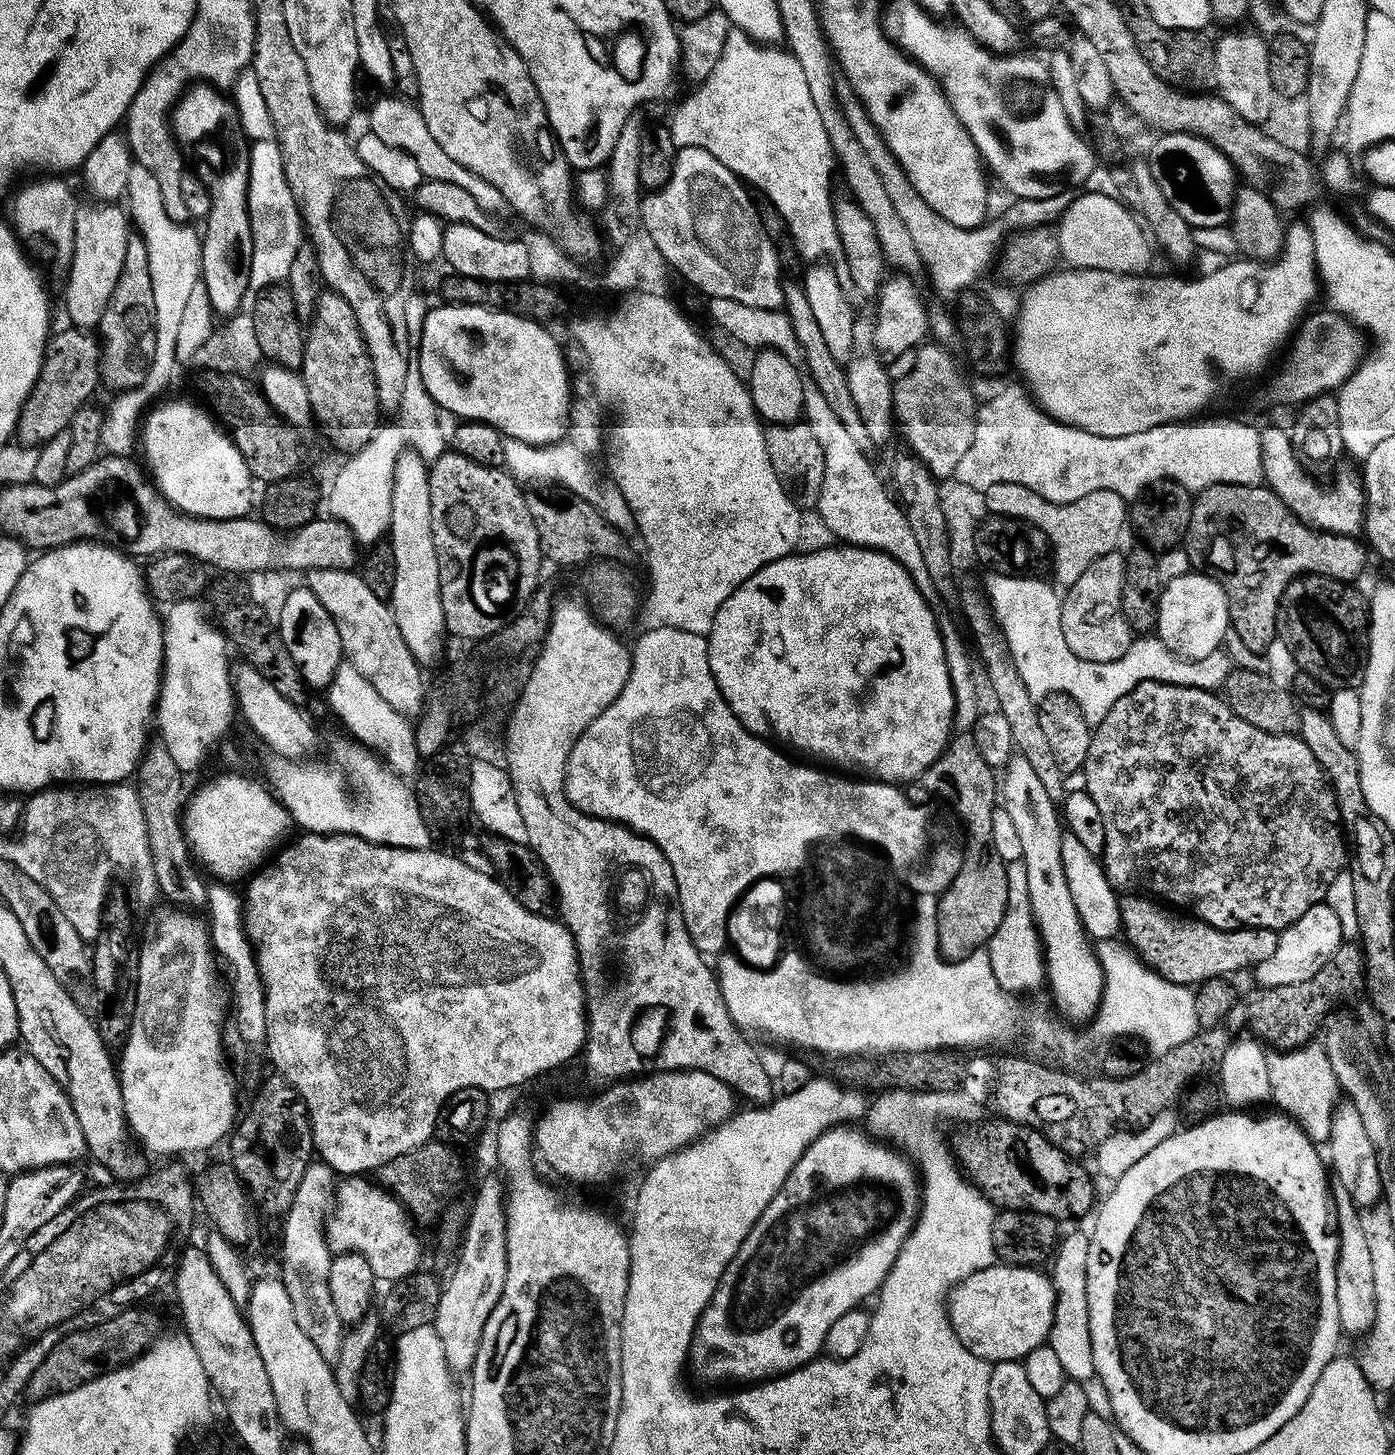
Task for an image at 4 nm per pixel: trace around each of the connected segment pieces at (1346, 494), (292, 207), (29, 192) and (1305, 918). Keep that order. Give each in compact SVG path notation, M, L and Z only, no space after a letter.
M1265 427L1266 444L1261 448L1276 450L1276 452L1261 452L1262 466L1264 467L1264 484L1289 508L1301 524L1311 526L1322 532L1334 535L1355 537L1364 527L1365 494L1359 479L1340 476L1333 484L1319 484L1314 477L1308 476L1298 452L1292 448L1289 433L1283 428Z
M270 139L263 141L262 146L253 148L256 149L248 156L248 170L246 166L247 206L252 230L252 270L250 276L260 276L260 280L255 284L255 287L263 290L277 282L287 281L290 274L290 262L294 262L294 254L298 254L306 232L302 227L296 199L292 196L290 186L286 182L280 145L276 143L275 139Z
M48 174L45 180L32 180L24 184L12 196L12 220L14 232L25 245L37 244L45 248L56 259L60 270L67 269L72 263L72 251L74 250L74 222L78 201L72 197L68 189L67 179L56 174Z
M1328 902L1310 906L1310 910L1302 914L1302 918L1298 918L1295 924L1291 924L1279 933L1274 954L1270 954L1266 962L1256 965L1255 983L1260 986L1274 987L1306 982L1306 978L1314 978L1314 974L1322 970L1322 966L1332 963L1345 940L1344 924Z

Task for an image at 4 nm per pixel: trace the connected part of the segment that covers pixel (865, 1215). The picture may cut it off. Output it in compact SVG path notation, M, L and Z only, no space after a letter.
M833 1126L827 1132L823 1132L818 1139L814 1141L808 1149L802 1154L802 1158L798 1158L798 1162L794 1166L794 1170L790 1170L790 1174L786 1178L786 1182L778 1190L778 1194L774 1194L774 1198L766 1206L766 1210L762 1210L762 1214L758 1218L758 1222L750 1230L750 1234L742 1242L742 1246L738 1250L738 1254L726 1266L726 1270L722 1274L722 1278L718 1282L718 1286L714 1290L714 1294L710 1298L710 1302L706 1306L706 1310L701 1314L699 1320L696 1321L696 1333L692 1336L692 1351L690 1353L690 1368L697 1372L704 1380L744 1380L740 1382L759 1382L767 1380L774 1376L783 1376L786 1372L793 1372L795 1368L802 1367L803 1364L809 1364L810 1361L817 1359L821 1355L824 1347L824 1339L826 1334L830 1334L830 1326L834 1326L834 1322L838 1318L842 1318L842 1314L849 1312L851 1308L859 1308L865 1302L864 1299L868 1295L879 1293L880 1286L884 1279L888 1277L888 1272L894 1266L894 1262L898 1258L898 1254L904 1245L904 1239L912 1233L913 1226L916 1225L916 1218L920 1215L921 1206L921 1177L918 1175L917 1169L895 1147L887 1148L887 1143L881 1142L868 1134L867 1131L852 1128L856 1126Z

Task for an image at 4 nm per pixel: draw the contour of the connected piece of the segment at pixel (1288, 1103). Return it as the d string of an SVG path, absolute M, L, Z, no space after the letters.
M1312 1040L1295 1049L1271 1051L1267 1055L1267 1073L1275 1105L1296 1119L1313 1143L1327 1143L1332 1132L1332 1115L1342 1091L1323 1043Z

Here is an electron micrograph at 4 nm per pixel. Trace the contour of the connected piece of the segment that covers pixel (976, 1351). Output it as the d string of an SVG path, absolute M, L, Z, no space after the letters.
M994 1262L990 1267L970 1274L949 1291L946 1297L948 1318L952 1321L952 1328L958 1334L962 1346L966 1346L970 1354L989 1362L1020 1362L1030 1354L1030 1350L1046 1343L1054 1322L1056 1291L1052 1285L1051 1275L1047 1271L1040 1271L1044 1270L1036 1266L1013 1268L1003 1262Z

